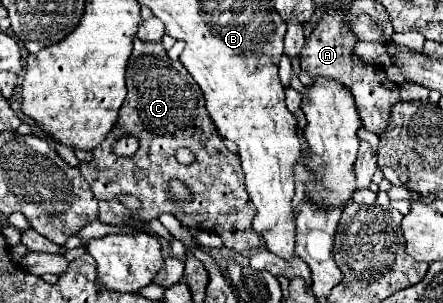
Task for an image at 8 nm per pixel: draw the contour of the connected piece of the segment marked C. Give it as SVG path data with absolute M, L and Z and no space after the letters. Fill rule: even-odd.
M133 40L133 52L131 58L127 62L127 66L131 70L127 70L127 88L129 94L125 98L125 104L119 110L119 118L117 124L113 126L113 130L107 134L107 138L103 140L103 144L99 148L93 150L93 162L91 164L81 164L81 176L87 180L87 184L91 186L91 192L95 194L95 198L99 200L99 220L103 224L125 224L131 218L135 220L153 220L163 212L173 214L183 226L187 228L199 228L199 230L211 230L215 234L221 236L223 244L235 252L245 252L245 250L255 250L261 246L261 236L257 232L253 232L251 220L255 216L255 208L253 202L249 200L249 194L245 192L245 184L243 184L243 176L241 176L241 166L237 162L237 154L229 152L223 144L223 138L219 138L217 128L213 128L213 122L209 120L209 114L205 112L205 100L201 96L201 90L197 88L195 80L189 76L189 72L185 70L185 66L177 60L173 62L163 44L151 44L151 42L141 42L141 40ZM123 134L133 134L141 148L133 158L121 158L115 156L111 152L111 146L123 136ZM187 146L193 154L195 154L195 162L189 166L183 166L175 160L175 152ZM171 180L181 180L187 188L191 188L191 200L189 202L175 202L169 194L169 182ZM119 194L133 194L137 196L143 206L139 210L129 210L125 206L121 206L115 198Z

